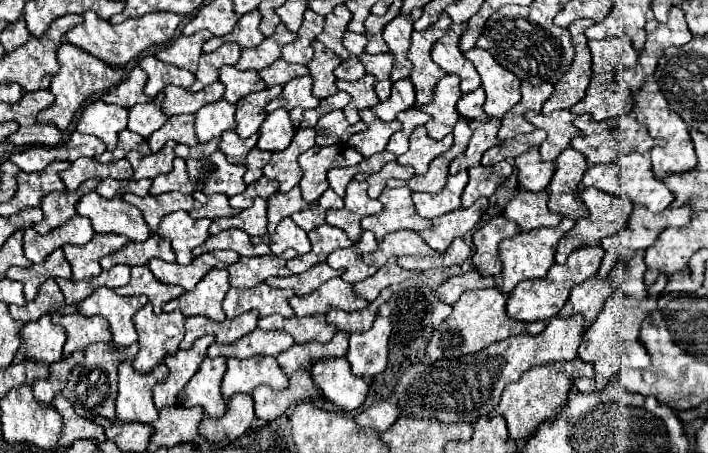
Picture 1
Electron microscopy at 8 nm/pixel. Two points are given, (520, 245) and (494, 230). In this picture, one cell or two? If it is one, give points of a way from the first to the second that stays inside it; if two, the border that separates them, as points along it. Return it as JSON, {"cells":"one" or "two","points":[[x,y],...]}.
{"cells":"two","points":[[499,279],[503,269],[503,263],[499,252],[500,243],[504,239],[515,237],[521,230]]}

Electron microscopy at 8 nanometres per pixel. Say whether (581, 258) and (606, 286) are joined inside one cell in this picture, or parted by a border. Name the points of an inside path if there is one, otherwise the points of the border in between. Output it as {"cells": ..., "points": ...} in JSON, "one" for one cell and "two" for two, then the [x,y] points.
{"cells":"two","points":[[558,316],[562,307],[570,298],[571,290],[576,285],[580,285],[580,283],[596,276]]}

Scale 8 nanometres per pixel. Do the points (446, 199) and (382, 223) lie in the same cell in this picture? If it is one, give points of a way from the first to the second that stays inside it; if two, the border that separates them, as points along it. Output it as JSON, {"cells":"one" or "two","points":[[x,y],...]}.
{"cells":"two","points":[[413,192],[412,201],[414,202],[418,215],[421,215],[426,219],[432,220]]}

